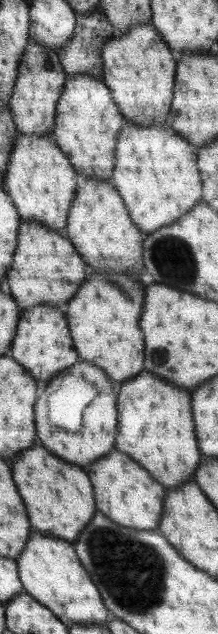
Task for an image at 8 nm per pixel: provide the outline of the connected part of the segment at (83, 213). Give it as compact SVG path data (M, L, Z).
M80 178L73 202L67 209L67 238L92 272L141 270L143 234L131 222L125 205L111 181Z

